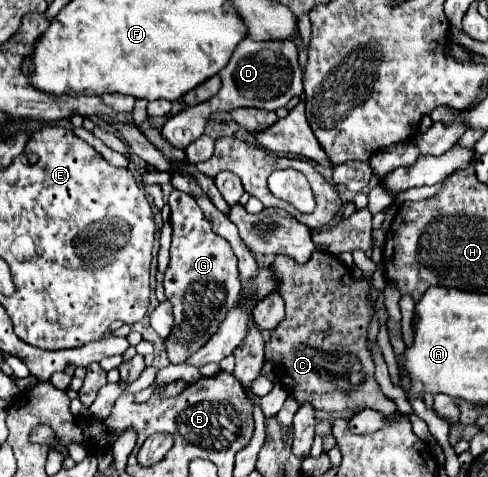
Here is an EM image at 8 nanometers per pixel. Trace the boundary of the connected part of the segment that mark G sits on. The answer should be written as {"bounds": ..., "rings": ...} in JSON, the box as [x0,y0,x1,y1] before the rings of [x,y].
{"bounds":[164,190,240,364],"rings":[[[172,190],[168,196],[170,204],[170,224],[172,224],[172,246],[170,246],[170,264],[164,272],[164,290],[166,298],[172,302],[174,328],[164,340],[164,348],[170,364],[180,364],[188,360],[202,344],[216,332],[224,312],[236,304],[240,292],[240,278],[236,256],[230,244],[212,232],[212,226],[204,220],[200,206],[192,196]]]}

